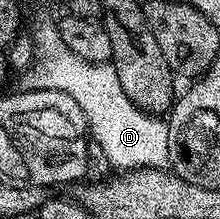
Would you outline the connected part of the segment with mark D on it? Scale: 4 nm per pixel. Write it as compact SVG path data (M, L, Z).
M45 16L36 20L33 26L33 44L35 46L35 68L31 72L31 80L27 82L28 89L30 90L63 90L66 94L71 94L73 100L77 100L77 104L81 104L84 110L87 111L89 115L89 126L93 131L93 138L99 141L99 146L103 149L103 154L112 162L115 166L120 166L120 171L123 172L134 172L137 170L142 170L144 168L163 168L168 165L169 162L169 132L167 131L167 122L164 119L159 119L155 117L154 113L142 110L136 102L134 102L129 95L121 88L120 77L117 76L114 65L110 63L93 63L85 61L83 57L77 56L71 49L67 48L63 39L61 39L61 34L59 32L58 23L52 18L49 19Z

